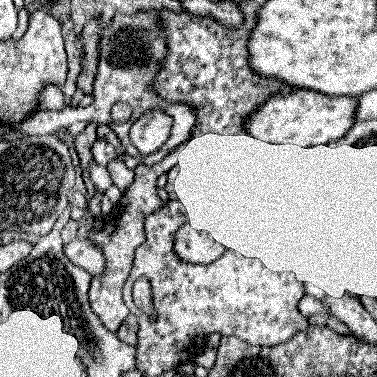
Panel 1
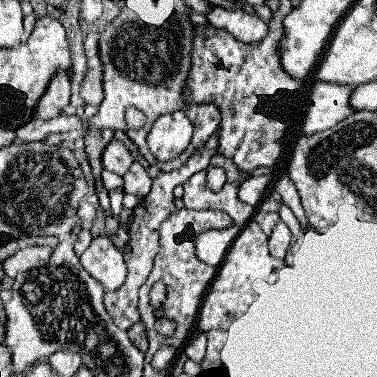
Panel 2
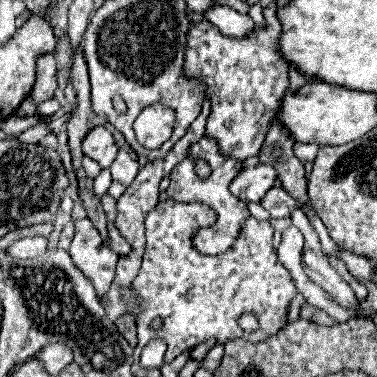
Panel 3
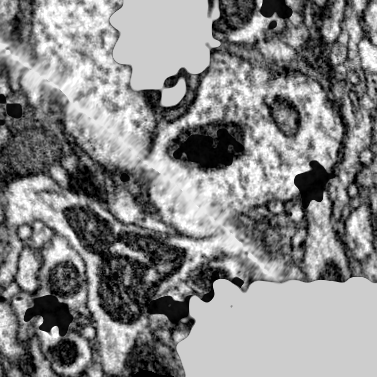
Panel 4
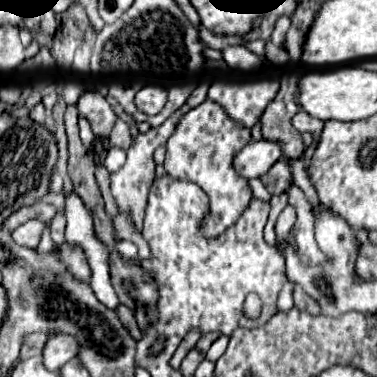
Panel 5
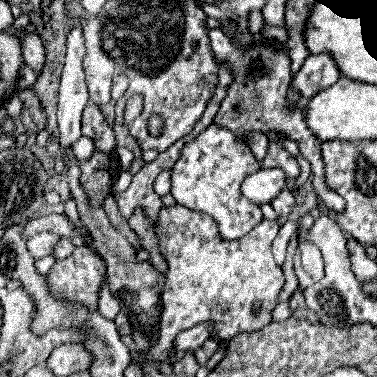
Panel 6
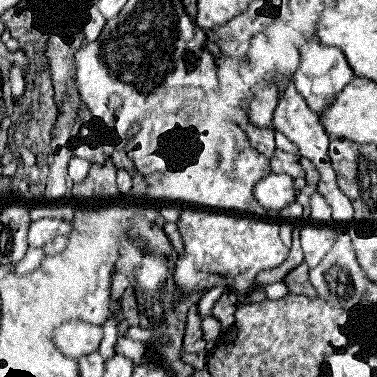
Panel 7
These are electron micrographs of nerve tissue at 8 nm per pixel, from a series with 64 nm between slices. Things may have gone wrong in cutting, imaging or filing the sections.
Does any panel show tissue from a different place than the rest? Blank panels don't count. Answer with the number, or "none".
4

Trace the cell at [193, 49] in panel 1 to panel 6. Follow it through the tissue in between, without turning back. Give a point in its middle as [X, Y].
[256, 103]

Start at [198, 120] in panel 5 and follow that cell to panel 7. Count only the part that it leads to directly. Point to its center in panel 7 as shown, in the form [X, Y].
[215, 178]

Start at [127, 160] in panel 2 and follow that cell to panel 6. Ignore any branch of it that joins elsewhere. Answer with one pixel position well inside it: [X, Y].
[94, 126]

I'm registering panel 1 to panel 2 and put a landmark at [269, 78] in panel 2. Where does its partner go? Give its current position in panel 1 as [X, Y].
[251, 68]

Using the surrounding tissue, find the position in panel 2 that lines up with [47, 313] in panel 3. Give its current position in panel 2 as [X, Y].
[60, 320]

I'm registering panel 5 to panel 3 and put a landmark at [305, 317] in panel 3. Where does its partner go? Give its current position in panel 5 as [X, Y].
[302, 307]

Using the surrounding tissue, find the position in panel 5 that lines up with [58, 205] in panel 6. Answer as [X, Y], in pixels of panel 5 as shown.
[55, 187]

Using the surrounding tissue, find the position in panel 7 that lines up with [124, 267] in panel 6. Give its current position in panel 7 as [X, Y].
[127, 238]

